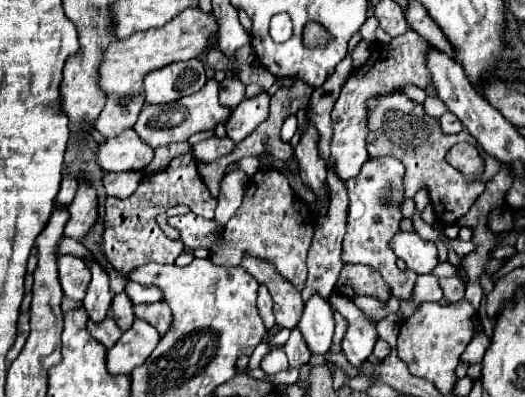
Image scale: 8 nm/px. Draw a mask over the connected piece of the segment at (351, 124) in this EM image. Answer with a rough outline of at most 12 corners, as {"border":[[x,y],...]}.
{"border":[[415,31],[373,43],[331,111],[341,179],[369,161],[367,101],[427,89],[431,43]]}

